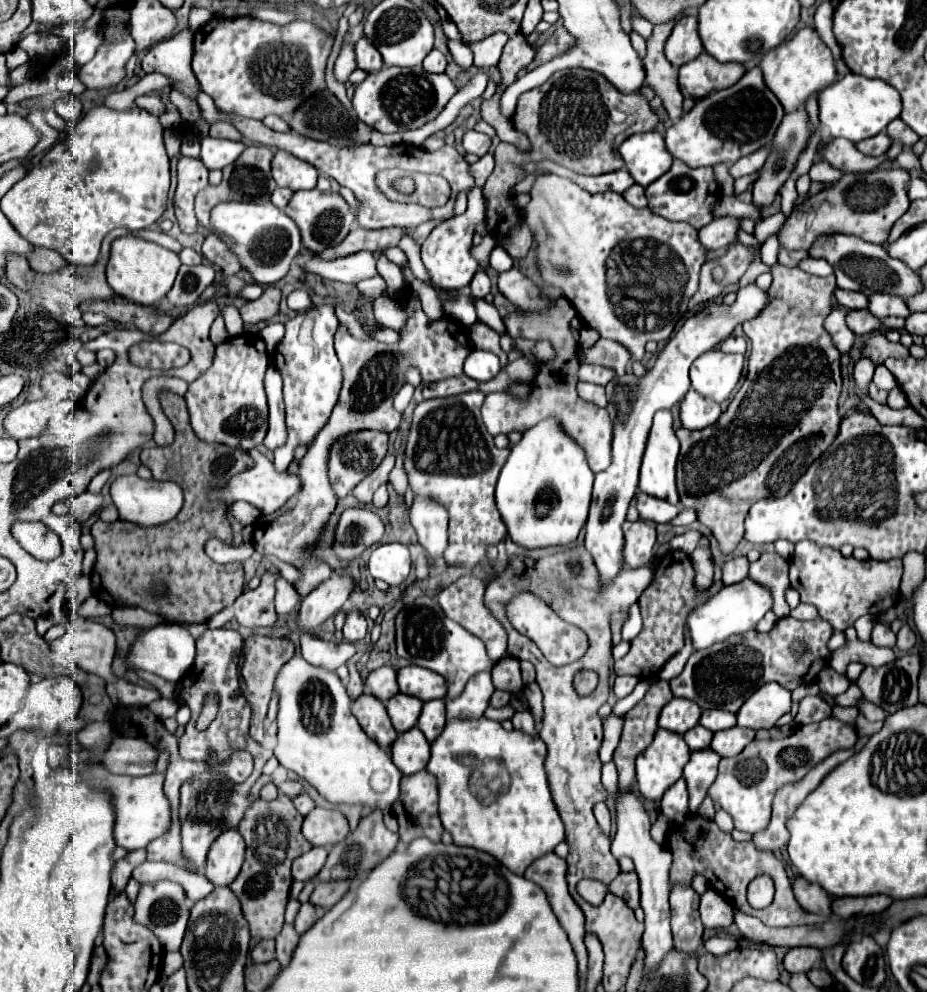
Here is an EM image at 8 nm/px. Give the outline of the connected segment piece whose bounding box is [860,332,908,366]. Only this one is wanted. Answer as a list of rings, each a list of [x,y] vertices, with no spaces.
[[[872,334],[864,340],[864,346],[860,348],[860,358],[868,358],[872,360],[874,366],[882,364],[882,360],[886,358],[904,358],[908,356],[908,348],[898,344],[892,344],[890,340],[886,340],[884,334]]]

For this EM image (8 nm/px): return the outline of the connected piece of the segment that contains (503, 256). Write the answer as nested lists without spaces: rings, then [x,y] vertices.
[[[494,246],[494,250],[490,252],[490,266],[496,272],[506,272],[512,268],[512,256],[502,246]]]

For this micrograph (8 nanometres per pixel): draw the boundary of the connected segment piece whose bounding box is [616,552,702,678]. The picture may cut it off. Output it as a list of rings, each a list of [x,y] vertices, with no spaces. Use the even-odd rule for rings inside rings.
[[[684,552],[666,554],[656,570],[654,582],[638,598],[644,628],[630,642],[630,652],[616,662],[616,674],[632,674],[638,678],[654,676],[666,664],[666,660],[670,660],[684,646],[684,622],[692,608],[700,602],[702,598],[694,588],[694,568],[690,558]]]

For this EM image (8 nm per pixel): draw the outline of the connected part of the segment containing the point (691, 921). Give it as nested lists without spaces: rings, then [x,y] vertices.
[[[672,886],[670,906],[672,906],[674,946],[684,952],[698,952],[702,948],[702,932],[704,932],[698,914],[700,896],[692,888]]]

